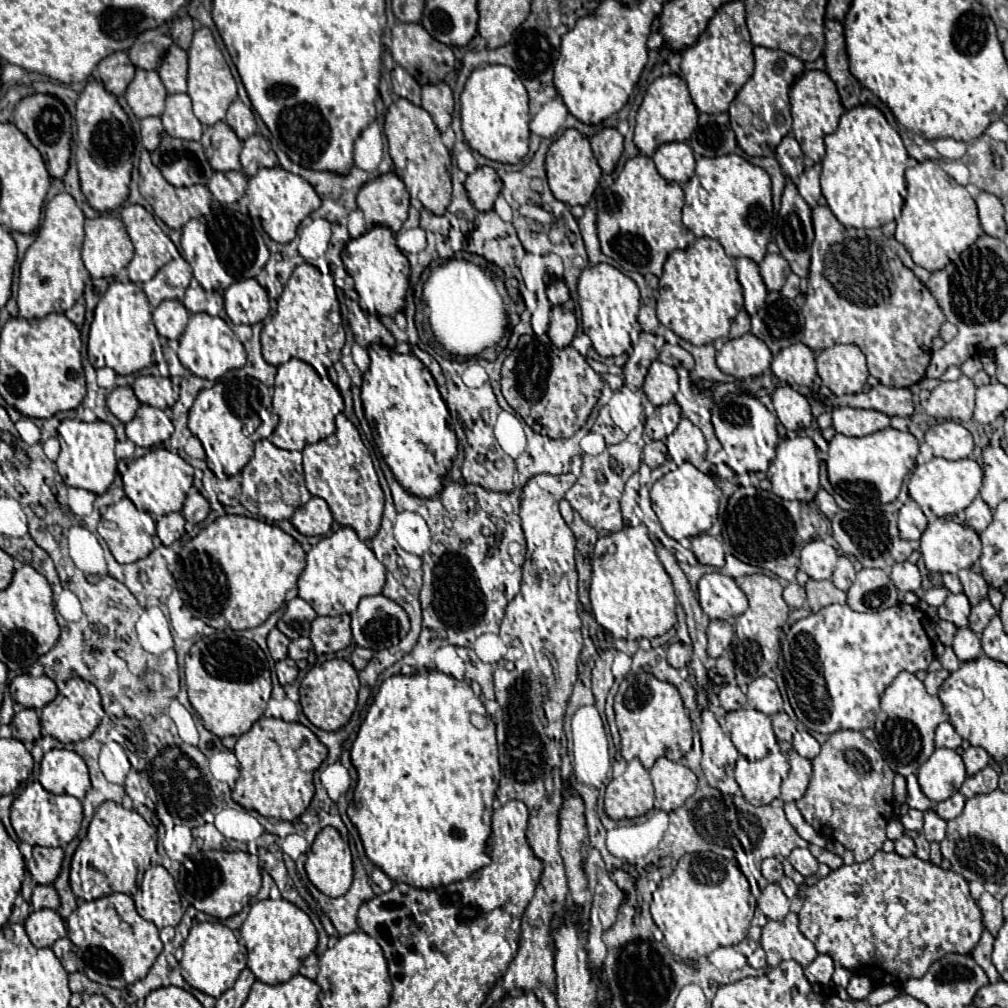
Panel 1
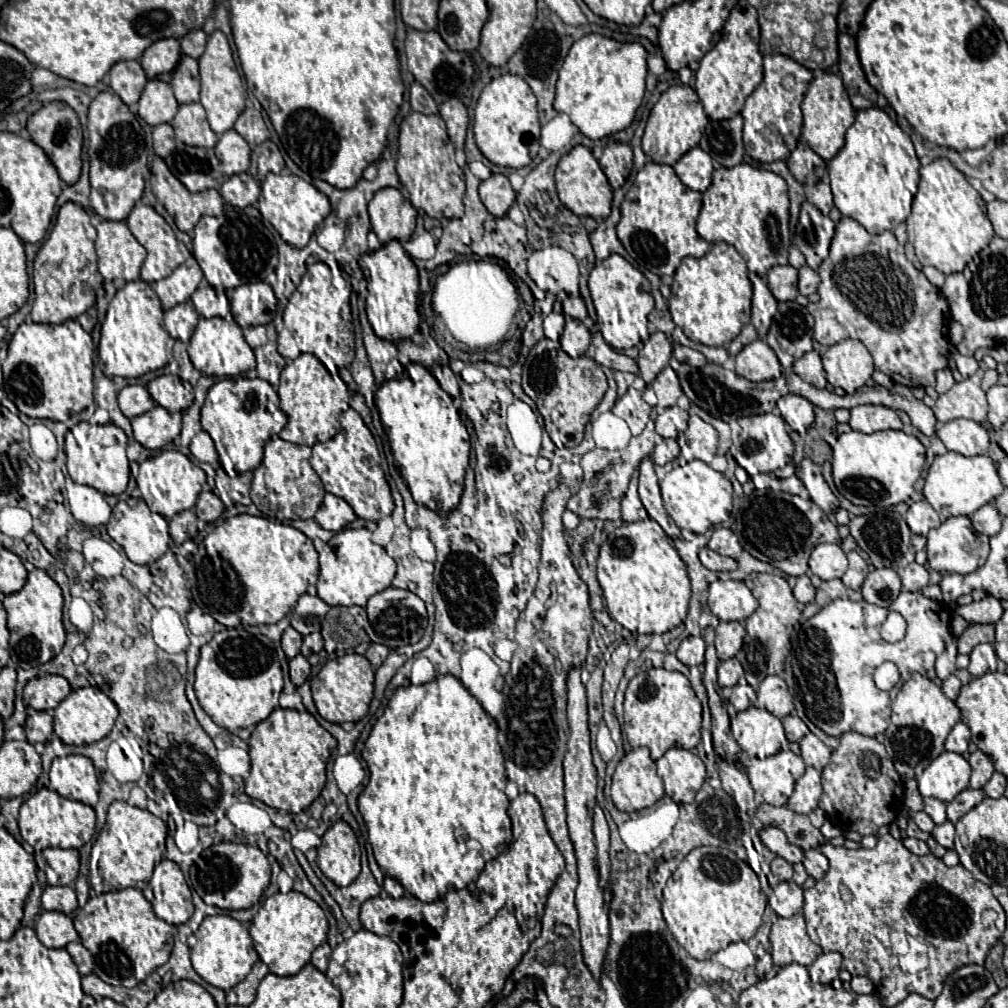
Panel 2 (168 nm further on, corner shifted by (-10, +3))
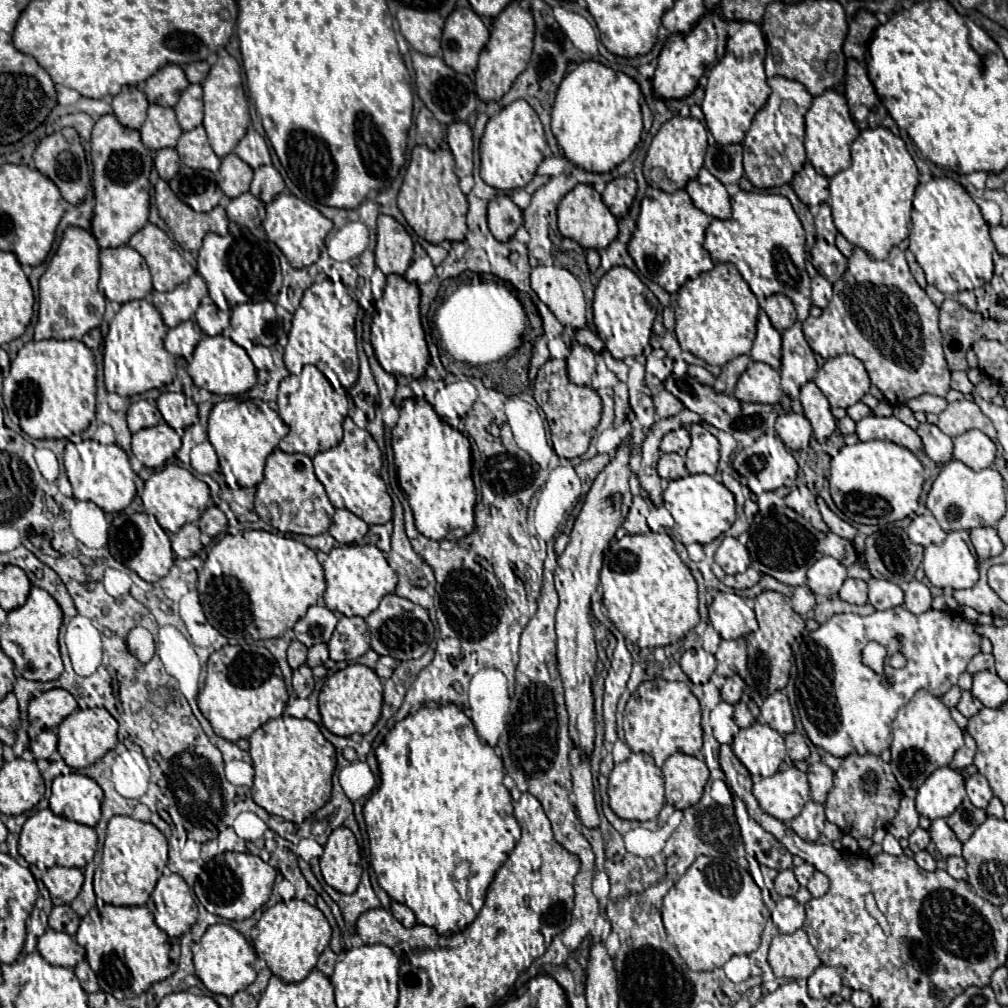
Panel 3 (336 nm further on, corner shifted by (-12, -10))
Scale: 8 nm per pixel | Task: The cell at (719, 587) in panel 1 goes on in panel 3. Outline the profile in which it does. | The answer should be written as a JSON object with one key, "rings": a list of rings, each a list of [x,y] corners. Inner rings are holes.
{"rings":[[[718,592],[714,602],[708,606],[710,624],[724,638],[740,638],[758,630],[754,610],[734,592]]]}

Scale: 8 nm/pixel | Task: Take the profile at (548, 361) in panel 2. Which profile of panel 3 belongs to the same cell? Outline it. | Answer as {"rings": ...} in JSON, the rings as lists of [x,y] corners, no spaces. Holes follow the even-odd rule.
{"rings":[[[548,360],[538,370],[538,376],[534,380],[534,400],[538,402],[538,406],[546,414],[556,454],[560,458],[566,458],[566,460],[582,456],[588,450],[592,430],[600,422],[602,402],[600,402],[598,392],[592,386],[574,384],[566,374],[566,362],[564,360]]]}

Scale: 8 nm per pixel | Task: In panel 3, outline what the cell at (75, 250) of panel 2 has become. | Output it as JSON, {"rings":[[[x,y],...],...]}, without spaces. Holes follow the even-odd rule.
{"rings":[[[68,226],[62,234],[60,246],[54,252],[46,272],[40,276],[40,292],[38,292],[38,322],[34,328],[34,340],[82,340],[82,336],[98,328],[104,316],[106,298],[98,292],[100,280],[100,262],[98,262],[100,246],[96,238],[78,226]]]}

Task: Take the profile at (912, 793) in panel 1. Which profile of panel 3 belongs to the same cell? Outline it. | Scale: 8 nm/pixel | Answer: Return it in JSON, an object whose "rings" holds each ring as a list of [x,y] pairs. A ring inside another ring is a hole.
{"rings":[[[936,818],[930,824],[930,838],[936,844],[938,852],[948,858],[948,856],[960,856],[962,854],[962,842],[956,838],[956,834],[950,830],[944,818]]]}

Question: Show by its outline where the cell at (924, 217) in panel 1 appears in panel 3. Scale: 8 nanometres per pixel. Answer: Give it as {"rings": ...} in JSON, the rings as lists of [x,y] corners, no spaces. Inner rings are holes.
{"rings":[[[946,176],[932,178],[916,188],[910,250],[922,266],[928,284],[936,286],[944,294],[972,290],[993,276],[994,242],[990,240],[988,224],[962,184]]]}

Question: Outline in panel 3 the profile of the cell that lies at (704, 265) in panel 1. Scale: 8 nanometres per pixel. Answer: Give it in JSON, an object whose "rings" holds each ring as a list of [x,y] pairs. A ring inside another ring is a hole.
{"rings":[[[716,264],[712,270],[688,280],[678,290],[676,300],[676,336],[684,350],[706,360],[708,364],[724,366],[740,354],[748,354],[756,336],[758,302],[734,264]]]}

